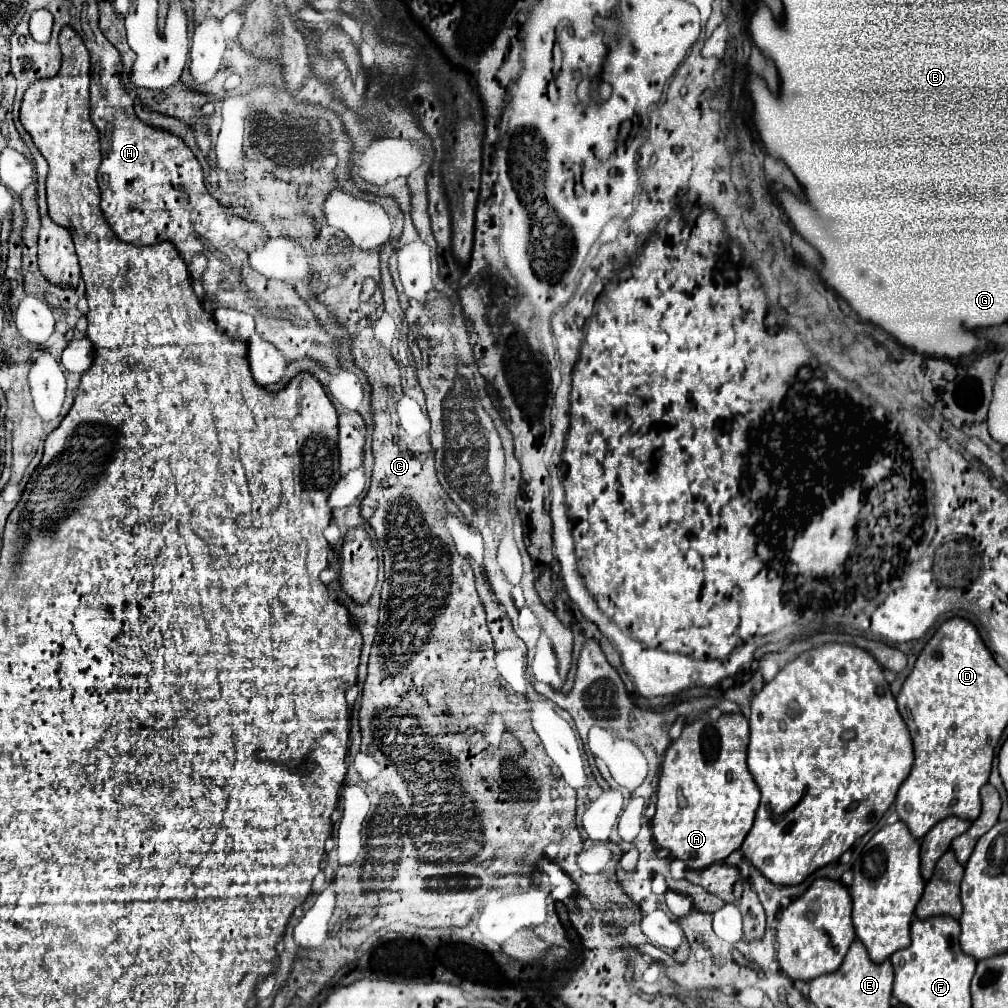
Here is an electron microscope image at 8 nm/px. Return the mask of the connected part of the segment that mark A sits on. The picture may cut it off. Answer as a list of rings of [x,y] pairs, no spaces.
[[[735,712],[723,714],[717,720],[703,716],[691,724],[685,724],[681,736],[667,748],[659,774],[657,812],[651,820],[651,830],[657,846],[669,850],[673,858],[685,860],[687,868],[699,870],[715,862],[723,862],[733,850],[741,848],[747,832],[753,826],[755,810],[759,806],[759,788],[747,768],[747,744],[749,720],[745,714]]]

